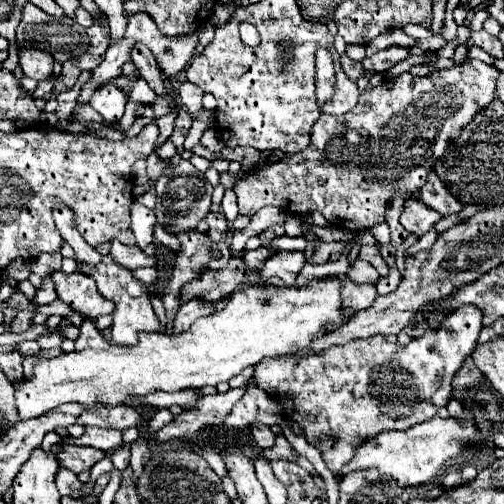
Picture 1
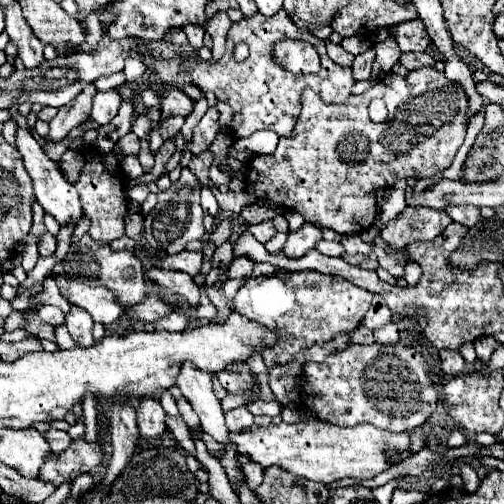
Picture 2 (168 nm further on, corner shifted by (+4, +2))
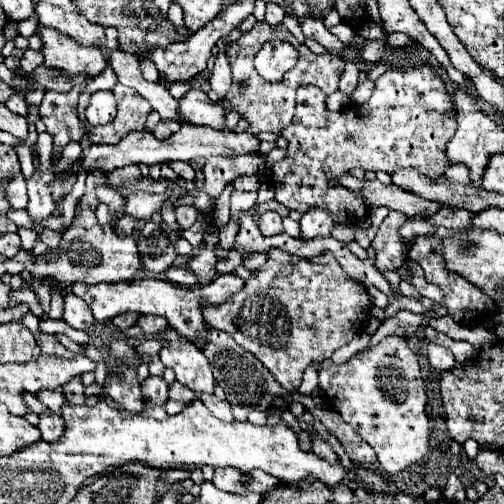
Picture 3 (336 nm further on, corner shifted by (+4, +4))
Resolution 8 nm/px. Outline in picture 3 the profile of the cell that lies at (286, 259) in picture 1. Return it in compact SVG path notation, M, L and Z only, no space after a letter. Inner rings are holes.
M308 210L300 218L300 240L312 240L318 236L330 236L330 230L334 224L330 222L330 216L326 216L324 210Z

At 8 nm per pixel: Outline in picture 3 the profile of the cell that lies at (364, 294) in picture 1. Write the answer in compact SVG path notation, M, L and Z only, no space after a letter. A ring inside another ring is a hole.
M272 248L268 252L266 264L260 266L250 276L250 280L246 280L244 288L238 294L232 294L226 302L216 306L214 304L202 306L202 314L210 326L218 330L226 330L236 340L236 344L252 352L272 372L272 376L282 384L282 388L298 390L302 382L302 372L308 368L308 364L322 362L330 358L334 350L348 344L354 338L354 334L362 328L364 320L368 320L370 306L372 302L368 298L366 286L352 280L340 268L340 264L334 260L332 254L326 252L306 260L300 256L292 256L284 250ZM282 294L290 294L290 302L284 306L282 306Z

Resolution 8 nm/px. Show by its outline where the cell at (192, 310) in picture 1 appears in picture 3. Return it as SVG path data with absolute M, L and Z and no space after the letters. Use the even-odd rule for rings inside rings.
M150 314L148 316L140 316L136 324L146 334L162 334L162 332L166 332L170 328L170 324L166 322L166 318L162 318L162 316L150 316Z

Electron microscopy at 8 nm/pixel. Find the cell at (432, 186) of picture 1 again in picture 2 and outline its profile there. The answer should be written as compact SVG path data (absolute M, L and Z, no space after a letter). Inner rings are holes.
M450 206L450 208L446 208L446 212L448 212L448 216L454 222L460 222L460 224L464 224L468 228L474 228L478 222L484 220L480 216L480 210L476 206L458 206L458 208L456 206Z

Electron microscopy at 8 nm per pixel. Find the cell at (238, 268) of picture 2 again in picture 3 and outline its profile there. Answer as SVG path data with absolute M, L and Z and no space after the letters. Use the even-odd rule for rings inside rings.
M230 272L230 274L222 274L218 276L214 282L206 284L204 288L180 288L180 286L172 286L170 282L166 280L160 280L160 278L144 278L144 280L134 280L134 282L120 282L120 284L94 284L94 286L86 286L82 282L76 282L70 286L70 292L74 292L76 296L80 296L90 308L92 308L92 314L98 322L106 322L106 320L112 320L114 316L118 314L124 314L124 312L142 312L142 314L158 314L158 316L164 316L170 326L196 342L198 348L202 348L206 344L206 336L202 334L204 330L204 318L202 318L202 312L200 312L200 302L206 300L210 304L220 304L224 302L230 294L242 290L244 286L244 280Z

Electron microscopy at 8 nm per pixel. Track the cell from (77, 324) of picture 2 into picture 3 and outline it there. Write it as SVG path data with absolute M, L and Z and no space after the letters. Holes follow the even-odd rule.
M72 292L64 296L64 320L76 330L88 330L94 324L90 306L86 306L86 302Z

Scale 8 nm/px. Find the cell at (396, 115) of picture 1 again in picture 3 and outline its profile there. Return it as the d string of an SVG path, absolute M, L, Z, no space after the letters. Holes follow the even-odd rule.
M414 66L404 70L390 70L376 80L376 90L372 98L364 104L350 104L338 112L330 112L326 108L326 94L316 86L300 86L296 98L296 116L294 122L282 130L282 136L288 140L286 156L274 162L268 178L274 184L276 200L284 204L288 210L296 210L306 214L312 208L324 208L334 224L356 226L362 218L368 216L368 208L360 196L354 196L352 190L340 184L340 178L348 174L352 168L362 170L384 170L394 174L400 168L414 168L428 176L430 180L438 180L448 168L446 144L456 134L456 108L452 96L446 90L442 78L430 68Z

